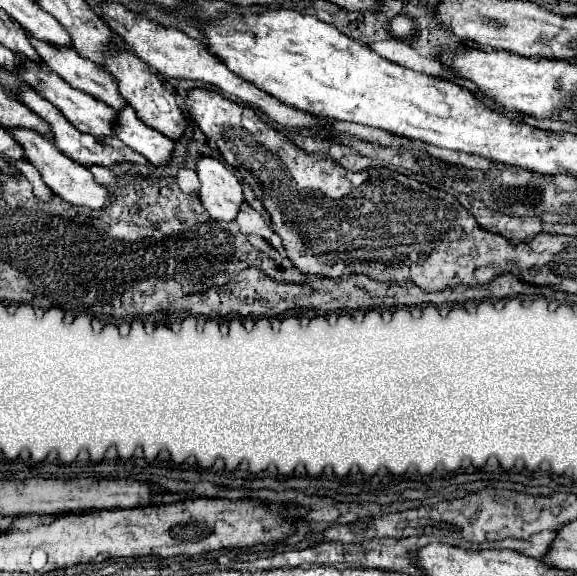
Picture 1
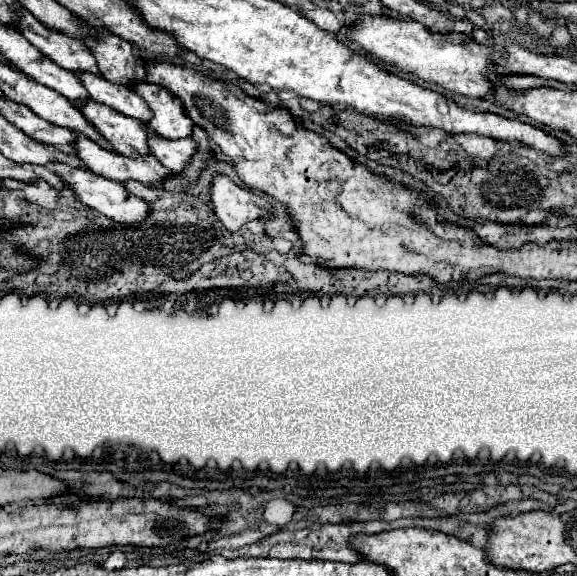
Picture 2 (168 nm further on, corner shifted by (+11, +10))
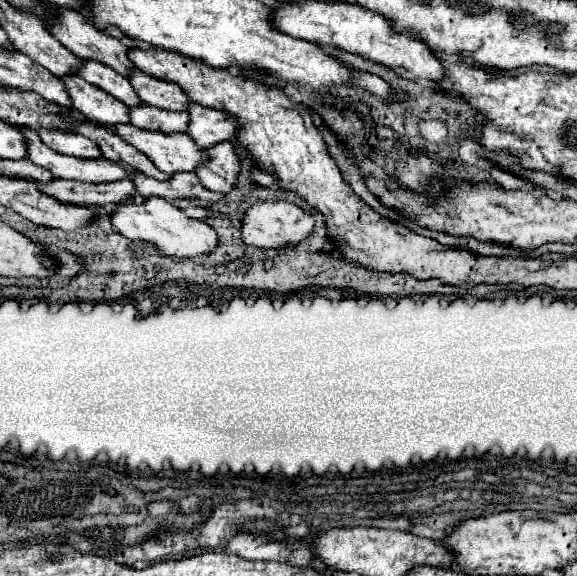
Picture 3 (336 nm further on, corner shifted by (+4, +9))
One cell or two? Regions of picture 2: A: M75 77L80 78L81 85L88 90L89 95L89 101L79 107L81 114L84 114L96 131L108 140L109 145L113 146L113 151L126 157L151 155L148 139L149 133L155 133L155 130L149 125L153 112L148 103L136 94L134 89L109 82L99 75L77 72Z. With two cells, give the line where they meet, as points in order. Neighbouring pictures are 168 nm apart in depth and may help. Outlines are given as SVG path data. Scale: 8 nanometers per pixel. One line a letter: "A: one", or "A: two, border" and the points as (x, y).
A: two, border (89, 99), (94, 99), (125, 115), (148, 123)

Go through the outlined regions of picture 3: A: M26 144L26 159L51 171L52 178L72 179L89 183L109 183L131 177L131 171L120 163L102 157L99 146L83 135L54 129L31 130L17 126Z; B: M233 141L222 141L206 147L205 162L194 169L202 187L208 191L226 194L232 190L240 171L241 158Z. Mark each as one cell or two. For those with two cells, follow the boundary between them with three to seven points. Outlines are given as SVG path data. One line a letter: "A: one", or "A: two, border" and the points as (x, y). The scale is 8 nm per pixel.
A: two, border (37, 131), (36, 134), (50, 148), (58, 152), (80, 158), (101, 157)
B: one

